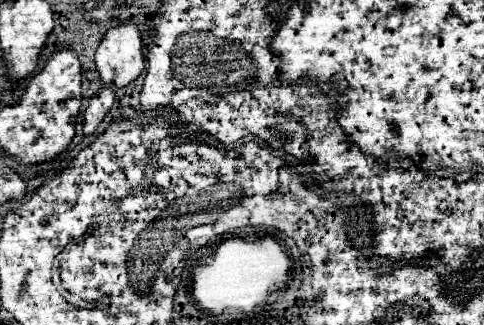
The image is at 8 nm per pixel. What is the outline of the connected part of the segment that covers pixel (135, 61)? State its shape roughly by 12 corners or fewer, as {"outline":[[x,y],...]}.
{"outline":[[126,19],[104,33],[96,69],[124,87],[142,73],[142,35]]}

